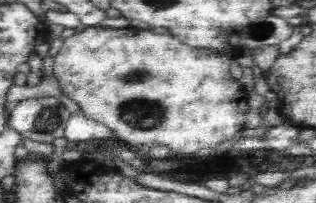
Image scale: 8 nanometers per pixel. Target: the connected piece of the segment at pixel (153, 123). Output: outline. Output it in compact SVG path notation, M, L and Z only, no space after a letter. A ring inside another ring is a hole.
M134 25L120 29L95 26L86 28L82 32L75 32L72 36L63 40L59 52L53 58L54 73L52 76L56 77L62 92L76 102L82 113L112 131L111 136L115 136L122 143L146 146L146 148L150 148L150 146L168 146L172 152L178 152L178 154L180 154L180 152L182 152L182 154L194 154L197 153L200 148L214 148L221 142L232 140L240 130L245 128L245 117L249 111L249 107L246 101L247 95L243 93L237 80L231 76L231 56L221 55L206 49L196 50L196 48L186 47L184 44L180 44L174 36L154 34L154 32L148 32L148 30L149 29L144 28L144 26Z

